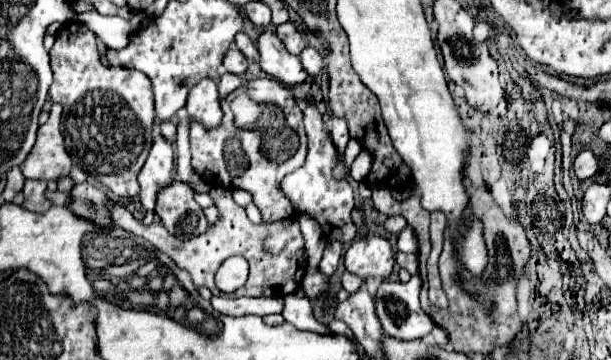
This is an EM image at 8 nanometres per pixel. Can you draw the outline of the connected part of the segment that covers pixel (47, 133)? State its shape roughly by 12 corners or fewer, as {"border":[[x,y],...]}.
{"border":[[61,105],[37,131],[29,157],[25,179],[55,181],[73,163],[59,123]]}

